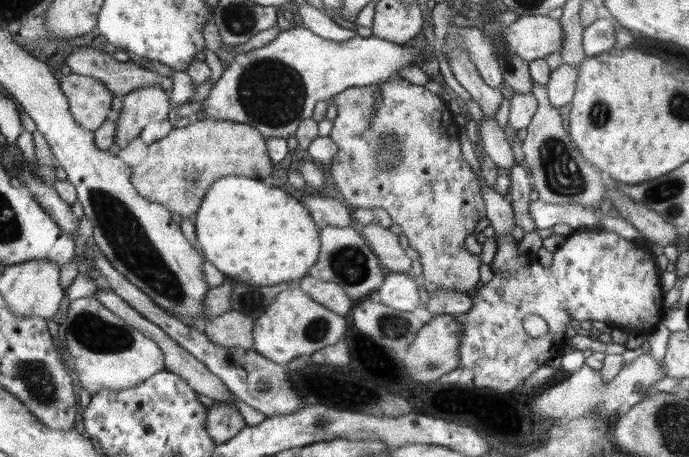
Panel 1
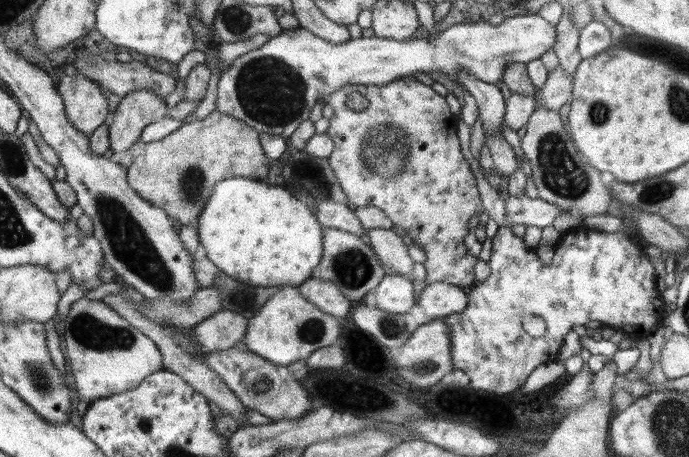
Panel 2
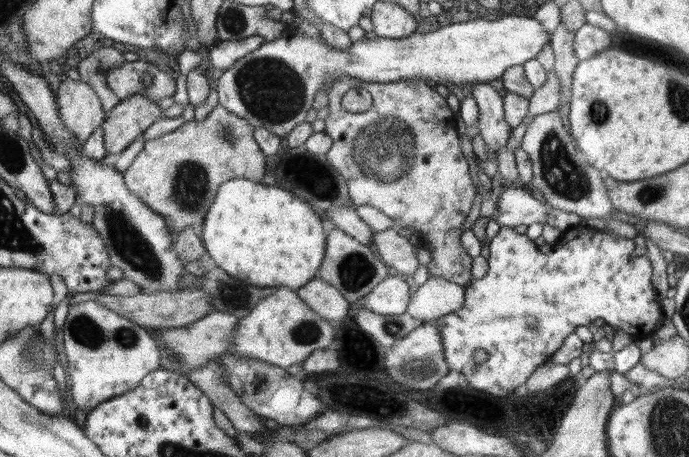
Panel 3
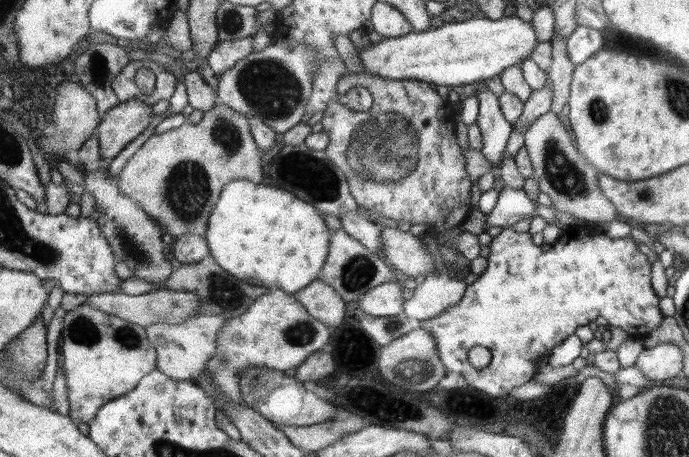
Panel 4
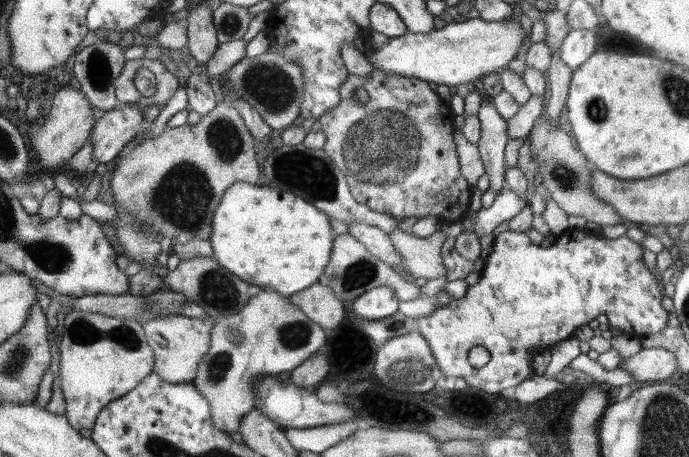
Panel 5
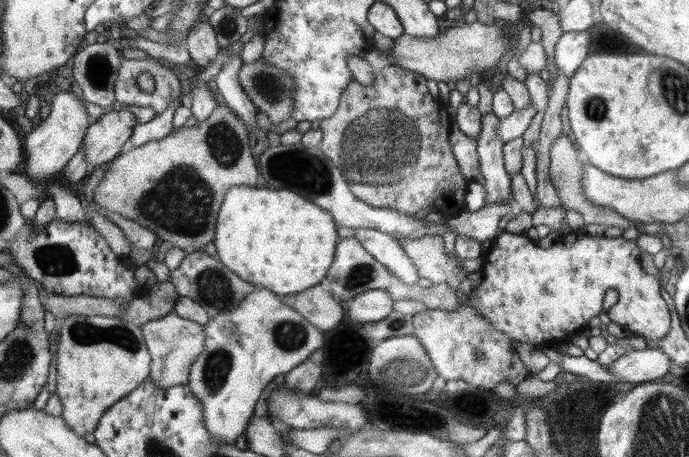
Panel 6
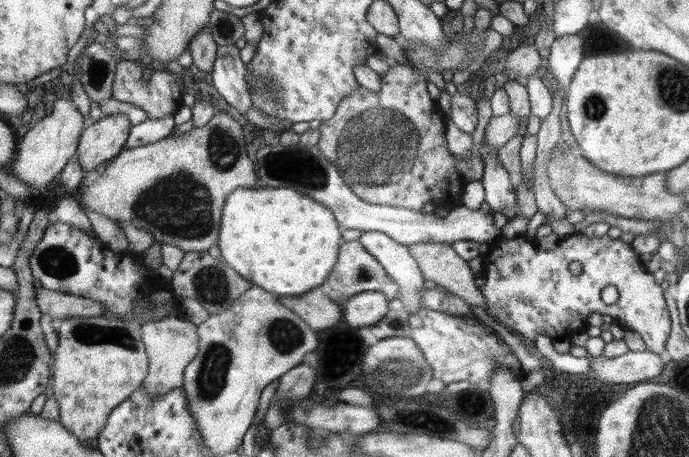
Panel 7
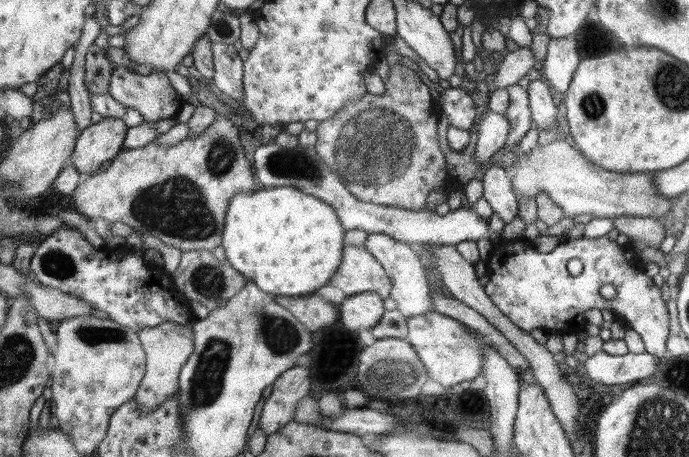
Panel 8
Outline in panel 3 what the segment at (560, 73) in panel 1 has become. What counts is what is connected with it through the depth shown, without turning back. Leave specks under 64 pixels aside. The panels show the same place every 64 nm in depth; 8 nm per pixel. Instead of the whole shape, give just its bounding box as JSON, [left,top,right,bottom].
[523,71,560,125]

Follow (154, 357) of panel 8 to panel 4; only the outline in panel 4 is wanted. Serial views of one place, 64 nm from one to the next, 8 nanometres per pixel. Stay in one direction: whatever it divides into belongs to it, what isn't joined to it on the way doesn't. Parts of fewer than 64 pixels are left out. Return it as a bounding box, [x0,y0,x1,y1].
[145,314,226,381]

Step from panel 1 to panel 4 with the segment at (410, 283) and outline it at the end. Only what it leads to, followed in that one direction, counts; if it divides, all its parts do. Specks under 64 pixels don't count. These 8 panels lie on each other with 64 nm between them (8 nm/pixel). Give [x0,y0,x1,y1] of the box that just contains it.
[358,282,404,316]

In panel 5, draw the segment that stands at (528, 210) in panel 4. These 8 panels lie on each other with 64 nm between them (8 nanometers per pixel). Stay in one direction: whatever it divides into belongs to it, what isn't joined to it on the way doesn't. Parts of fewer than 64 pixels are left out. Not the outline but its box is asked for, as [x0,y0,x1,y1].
[472,186,528,238]

